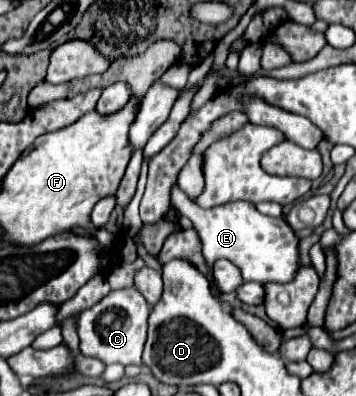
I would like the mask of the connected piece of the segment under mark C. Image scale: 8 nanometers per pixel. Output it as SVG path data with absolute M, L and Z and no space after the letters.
M135 287L111 291L107 297L103 297L101 303L83 311L77 319L77 335L81 339L81 353L87 357L99 359L105 365L111 365L111 363L141 365L149 311L151 309L145 297Z

